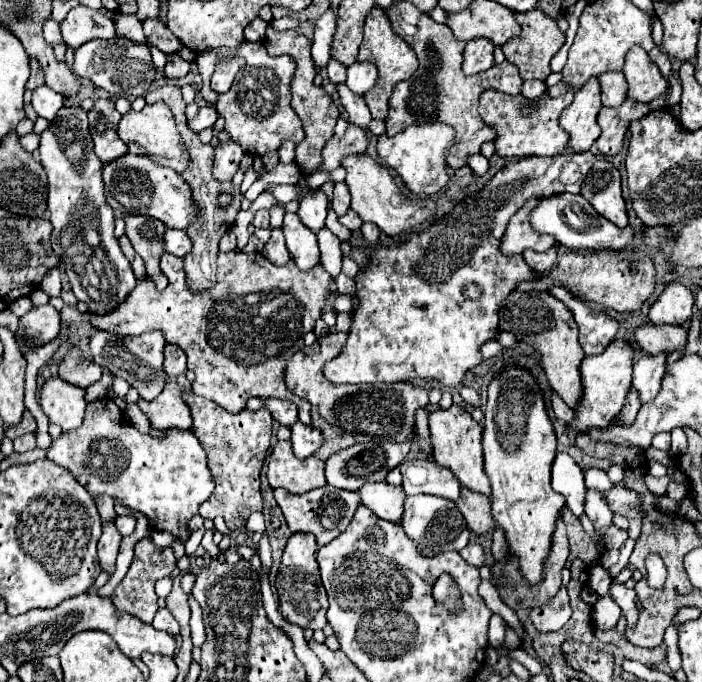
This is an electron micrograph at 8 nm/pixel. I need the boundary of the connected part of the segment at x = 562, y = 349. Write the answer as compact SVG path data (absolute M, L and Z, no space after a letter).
M511 292L499 306L499 330L515 332L521 342L537 348L537 352L541 354L541 368L549 380L549 386L565 400L569 408L575 408L581 398L579 364L585 354L579 346L577 326L567 306L561 300L553 298L549 292Z

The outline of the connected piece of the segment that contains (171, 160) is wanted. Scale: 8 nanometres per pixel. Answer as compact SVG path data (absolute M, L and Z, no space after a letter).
M157 102L153 106L147 104L141 112L129 110L121 118L121 122L117 124L117 134L127 144L127 148L129 148L131 154L149 156L157 164L169 166L175 172L183 172L189 166L189 156L187 156L187 150L183 148L183 142L181 142L181 136L177 132L177 126L175 126L175 120L171 116L171 110L163 102Z

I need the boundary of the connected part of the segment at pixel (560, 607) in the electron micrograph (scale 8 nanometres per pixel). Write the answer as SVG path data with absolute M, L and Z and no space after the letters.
M561 588L559 594L549 600L543 606L537 606L531 610L530 619L539 632L555 632L563 628L571 618L571 606L569 606L569 596L567 590Z

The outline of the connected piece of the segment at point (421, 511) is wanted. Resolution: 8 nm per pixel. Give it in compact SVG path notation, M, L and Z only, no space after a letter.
M407 496L405 500L405 518L403 518L403 528L407 536L419 546L419 550L425 556L435 556L439 550L461 550L469 542L469 528L463 520L463 514L459 514L455 502L439 496Z

